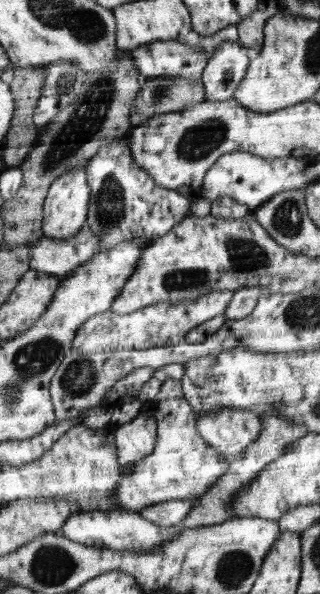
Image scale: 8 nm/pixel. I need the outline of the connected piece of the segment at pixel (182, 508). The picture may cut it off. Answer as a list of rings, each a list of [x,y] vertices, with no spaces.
[[[168,500],[157,503],[138,511],[149,523],[155,523],[159,527],[175,527],[185,521],[185,517],[192,510],[189,500]]]

